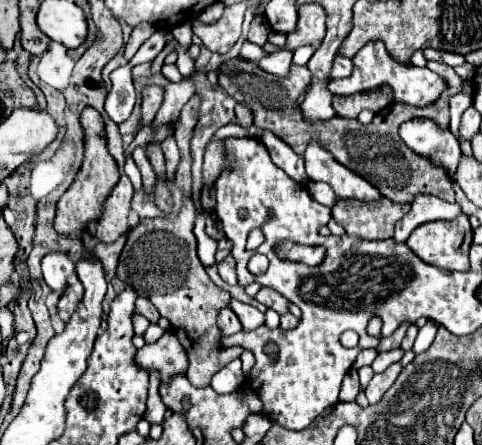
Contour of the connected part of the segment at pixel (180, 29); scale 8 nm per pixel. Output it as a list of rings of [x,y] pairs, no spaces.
[[[190,23],[174,25],[174,27],[172,27],[172,33],[174,33],[174,39],[176,39],[182,47],[190,47],[192,37],[194,37],[194,33],[192,33],[192,25],[190,25]]]

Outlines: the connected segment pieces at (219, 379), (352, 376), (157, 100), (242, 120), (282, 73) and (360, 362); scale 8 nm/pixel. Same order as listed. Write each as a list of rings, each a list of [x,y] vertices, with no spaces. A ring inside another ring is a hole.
[[[234,359],[232,363],[228,363],[224,369],[220,369],[212,377],[212,387],[214,387],[216,393],[232,393],[242,383],[244,383],[244,375],[242,375],[242,363],[240,363],[240,359]]]
[[[350,369],[348,375],[344,377],[344,383],[342,383],[342,395],[340,399],[342,401],[354,401],[356,399],[356,393],[360,389],[360,381],[358,381],[358,373],[354,369]]]
[[[146,87],[144,99],[142,99],[142,125],[150,125],[156,111],[162,103],[162,89],[160,87]]]
[[[244,105],[236,107],[236,125],[240,125],[240,127],[252,125],[252,113],[248,111],[248,107],[244,107]]]
[[[282,49],[282,51],[276,51],[276,53],[270,53],[268,57],[260,59],[258,65],[264,69],[264,71],[270,71],[278,77],[286,77],[288,71],[290,71],[290,65],[292,65],[292,51],[288,49]]]
[[[372,348],[364,349],[358,354],[356,361],[352,365],[352,368],[358,370],[363,366],[367,366],[367,365],[369,366],[374,361],[376,356],[377,356],[376,349],[372,349]]]

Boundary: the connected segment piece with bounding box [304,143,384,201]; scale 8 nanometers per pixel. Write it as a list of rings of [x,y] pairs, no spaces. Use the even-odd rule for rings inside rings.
[[[310,143],[306,153],[306,173],[312,181],[328,183],[334,193],[342,199],[358,199],[358,201],[380,201],[384,195],[370,185],[364,177],[356,175],[348,167],[340,165],[324,147],[318,143]]]

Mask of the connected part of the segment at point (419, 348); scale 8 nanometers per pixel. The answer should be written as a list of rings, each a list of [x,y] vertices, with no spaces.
[[[430,320],[423,327],[419,328],[412,351],[416,355],[426,351],[433,343],[437,330],[438,325]]]

